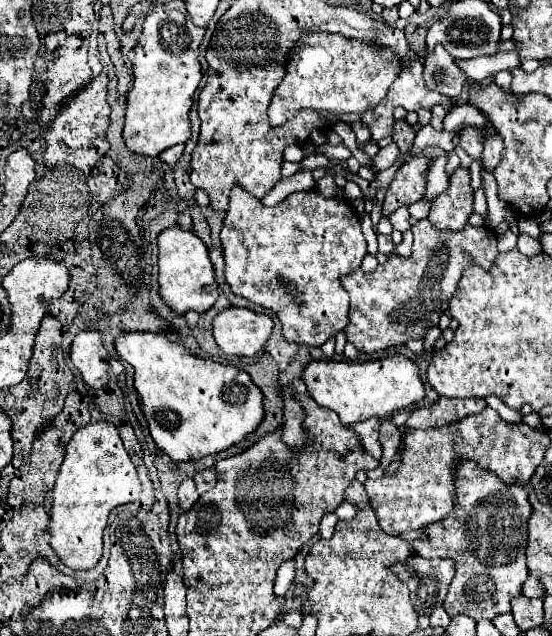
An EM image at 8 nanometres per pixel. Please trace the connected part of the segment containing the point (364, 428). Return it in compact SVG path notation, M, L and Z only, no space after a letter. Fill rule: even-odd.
M370 417L366 421L360 421L360 423L352 425L352 429L360 435L360 441L362 441L364 449L368 453L372 453L372 457L382 455L382 445L378 441L378 429L380 429L380 419L378 417Z

